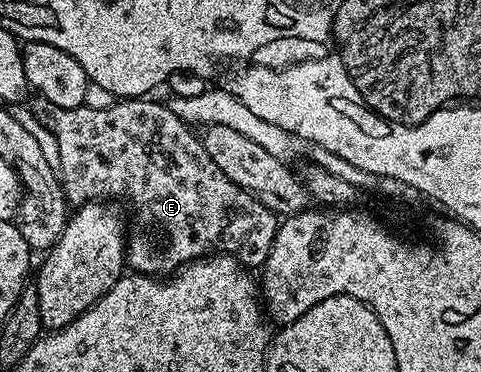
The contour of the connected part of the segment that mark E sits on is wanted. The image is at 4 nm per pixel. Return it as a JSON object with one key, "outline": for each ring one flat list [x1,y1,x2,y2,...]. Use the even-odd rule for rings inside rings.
{"outline":[[35,97,30,100,29,110,35,115,37,121,45,129,49,129,57,139,60,154,60,163,57,169,63,185,63,196,67,198,68,204,82,205,92,201,127,203,128,209,131,210,132,219,129,219,129,230,125,235,127,241,126,266,132,272,152,277,167,277,178,271,180,267,192,263,195,259,202,259,216,253,232,255,234,259,238,259,248,269,259,269,266,263,269,253,273,249,273,241,276,231,279,230,280,220,275,212,265,205,261,205,261,201,257,201,251,192,241,189,241,185,229,181,229,177,225,177,225,173,221,173,221,169,217,169,213,157,209,157,209,153,205,153,202,138,198,134,194,135,191,132,194,130,184,123,181,117,177,117,177,113,173,113,166,102,158,103,155,97,123,97,112,102,110,107,88,107,84,105,73,109,61,109,49,101]]}

